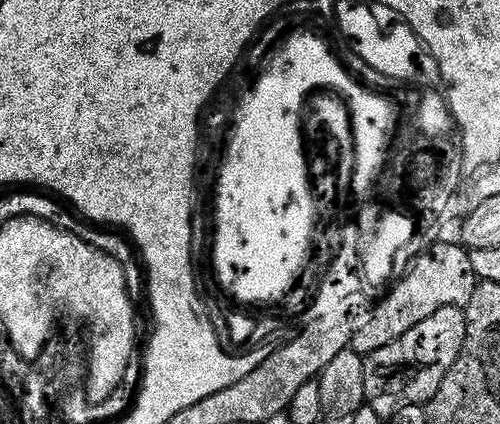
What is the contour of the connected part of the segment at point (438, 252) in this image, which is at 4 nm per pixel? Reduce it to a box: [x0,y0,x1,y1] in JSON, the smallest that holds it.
[350,242,478,356]

